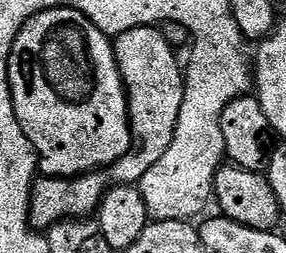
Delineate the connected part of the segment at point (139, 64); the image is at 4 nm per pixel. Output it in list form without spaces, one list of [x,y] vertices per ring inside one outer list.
[[[141,25],[132,31],[124,31],[112,41],[116,63],[122,76],[122,84],[126,86],[126,106],[130,112],[132,151],[109,166],[108,172],[95,171],[72,178],[39,176],[30,192],[30,223],[35,229],[46,231],[57,221],[89,218],[97,210],[107,189],[111,186],[134,185],[141,182],[142,177],[148,175],[150,168],[163,157],[164,151],[168,151],[168,146],[172,143],[172,135],[176,135],[176,123],[180,119],[180,103],[184,103],[186,77],[184,72],[182,73],[181,67],[178,66],[178,57],[174,54],[169,39],[160,30],[161,28],[152,25]]]

